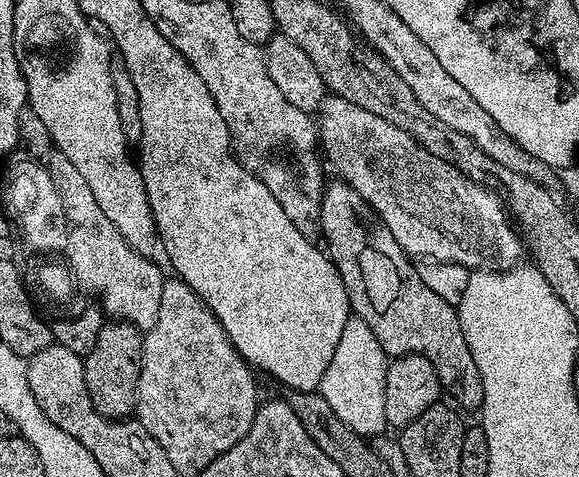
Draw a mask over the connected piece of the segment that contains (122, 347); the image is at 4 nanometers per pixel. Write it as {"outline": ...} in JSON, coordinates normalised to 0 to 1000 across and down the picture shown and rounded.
{"outline":[[[195,671],[176,677],[171,709],[164,715],[162,732],[143,746],[147,759],[147,790],[150,792],[150,826],[157,826],[157,843],[171,868],[188,881],[214,881],[231,870],[237,853],[237,803],[244,782],[244,732],[247,698],[242,688],[223,679],[218,671]]]}

